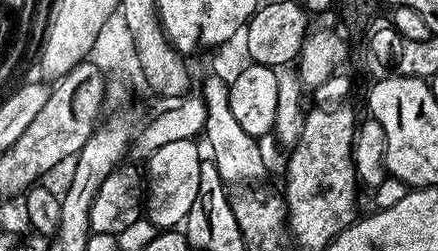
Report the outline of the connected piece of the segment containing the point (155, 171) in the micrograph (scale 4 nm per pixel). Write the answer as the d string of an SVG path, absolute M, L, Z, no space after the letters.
M179 139L176 143L166 143L165 146L159 147L159 151L149 157L143 213L158 230L176 230L195 204L199 195L199 167L203 160L202 146L197 144L196 140Z

